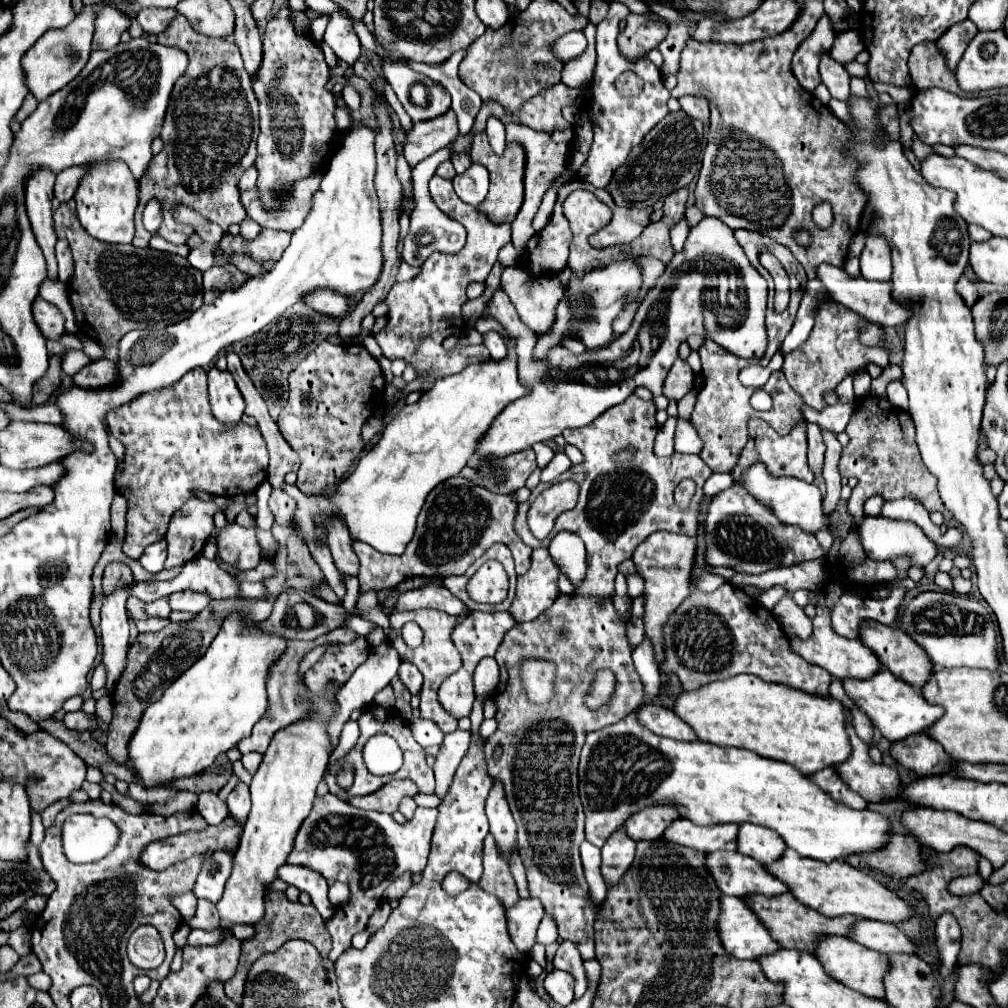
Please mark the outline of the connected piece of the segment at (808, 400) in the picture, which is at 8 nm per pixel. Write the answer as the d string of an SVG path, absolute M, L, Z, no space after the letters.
M824 303L820 305L820 313L816 315L816 325L810 333L810 337L804 341L804 345L796 347L792 353L784 355L782 373L786 375L788 385L802 395L804 403L816 411L822 411L826 407L824 403L824 391L834 389L846 375L850 375L854 369L862 369L868 363L876 363L880 367L886 367L888 353L884 349L874 347L862 347L858 343L858 325L866 323L864 317L858 317L850 309L838 303Z

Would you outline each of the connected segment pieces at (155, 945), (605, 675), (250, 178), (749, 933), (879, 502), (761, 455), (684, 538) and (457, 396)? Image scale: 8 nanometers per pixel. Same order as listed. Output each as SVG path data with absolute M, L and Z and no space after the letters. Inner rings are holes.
M152 925L138 927L128 941L128 959L138 969L156 969L164 961L164 943Z
M600 669L584 697L584 703L588 705L588 709L600 709L600 705L606 705L610 701L614 689L614 673L608 669Z
M252 165L252 167L248 167L248 169L244 171L244 175L240 177L240 183L238 183L238 187L240 187L240 189L248 189L248 187L254 187L256 179L258 179L258 171L256 171L256 167Z
M722 895L722 915L720 915L720 937L728 951L728 955L738 959L758 959L760 953L772 953L772 949L780 949L772 937L768 937L768 929L760 925L760 919L752 909L748 909L744 899Z
M877 495L872 496L864 504L865 515L878 516L884 503L885 501L882 497Z
M750 419L748 421L748 435L750 435L750 441L744 447L736 466L730 471L734 482L740 481L744 469L748 469L748 465L752 465L754 461L764 463L766 469L772 473L772 477L796 477L796 479L802 479L806 483L814 481L814 473L810 471L810 467L806 463L806 447L808 447L808 443L806 443L806 421L800 421L800 425L796 425L792 429L792 433L778 435L766 421Z
M656 531L646 541L642 541L634 553L632 561L636 565L638 575L644 579L644 633L652 641L654 647L654 659L660 667L664 663L664 621L668 621L670 613L674 613L680 603L688 597L690 589L690 571L694 563L694 551L696 551L696 539L680 533L668 533L668 531Z
M514 339L508 341L508 357L506 359L502 359L502 361L490 359L486 363L468 365L468 369L464 369L456 375L438 379L436 385L428 393L424 393L418 403L404 405L394 415L390 425L384 429L380 443L360 457L360 463L356 465L356 469L344 481L340 481L338 489L332 495L308 497L308 495L301 493L295 485L286 485L289 490L288 494L296 499L296 511L292 515L292 525L302 535L302 539L324 545L326 541L316 531L318 529L316 519L322 515L324 517L342 517L352 539L368 543L370 547L374 547L380 553L388 553L388 555L404 553L408 541L414 535L416 517L418 517L428 493L438 483L458 475L466 467L470 457L476 453L478 441L486 435L488 427L498 417L498 413L502 413L502 409L508 403L512 403L518 397L528 393L528 389L524 385L520 385L520 381L518 381L514 343L516 343Z

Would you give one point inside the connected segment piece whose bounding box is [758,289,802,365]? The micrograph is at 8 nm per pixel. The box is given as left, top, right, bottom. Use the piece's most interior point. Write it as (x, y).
(778, 325)

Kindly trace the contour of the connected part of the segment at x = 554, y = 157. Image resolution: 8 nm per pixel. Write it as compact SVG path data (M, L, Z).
M506 123L506 141L516 141L526 149L526 177L524 177L526 197L524 197L524 205L522 205L520 213L512 221L512 245L516 247L518 253L522 253L528 239L536 233L532 229L532 219L534 219L538 207L540 207L542 195L548 191L548 181L552 181L552 177L556 177L556 173L564 171L566 143L554 143L550 133L540 133L540 131L528 129L526 125L520 125L520 123Z

